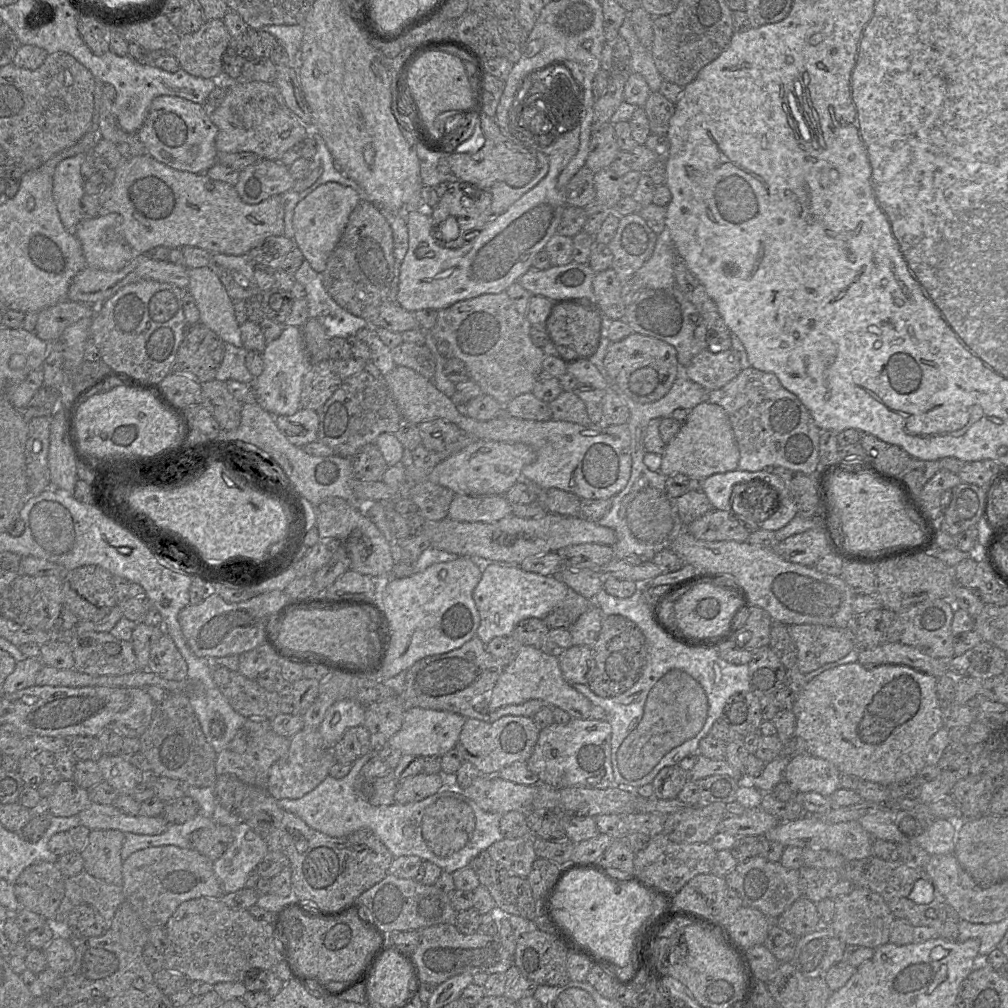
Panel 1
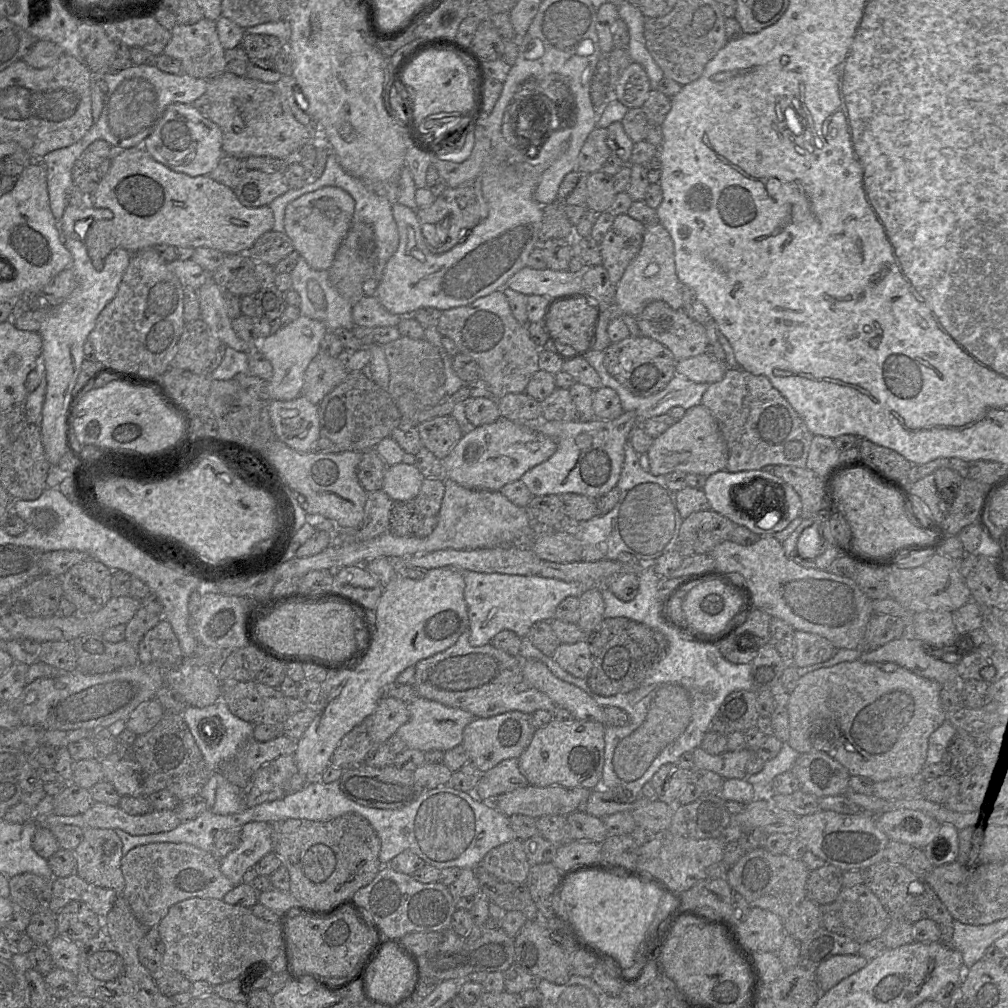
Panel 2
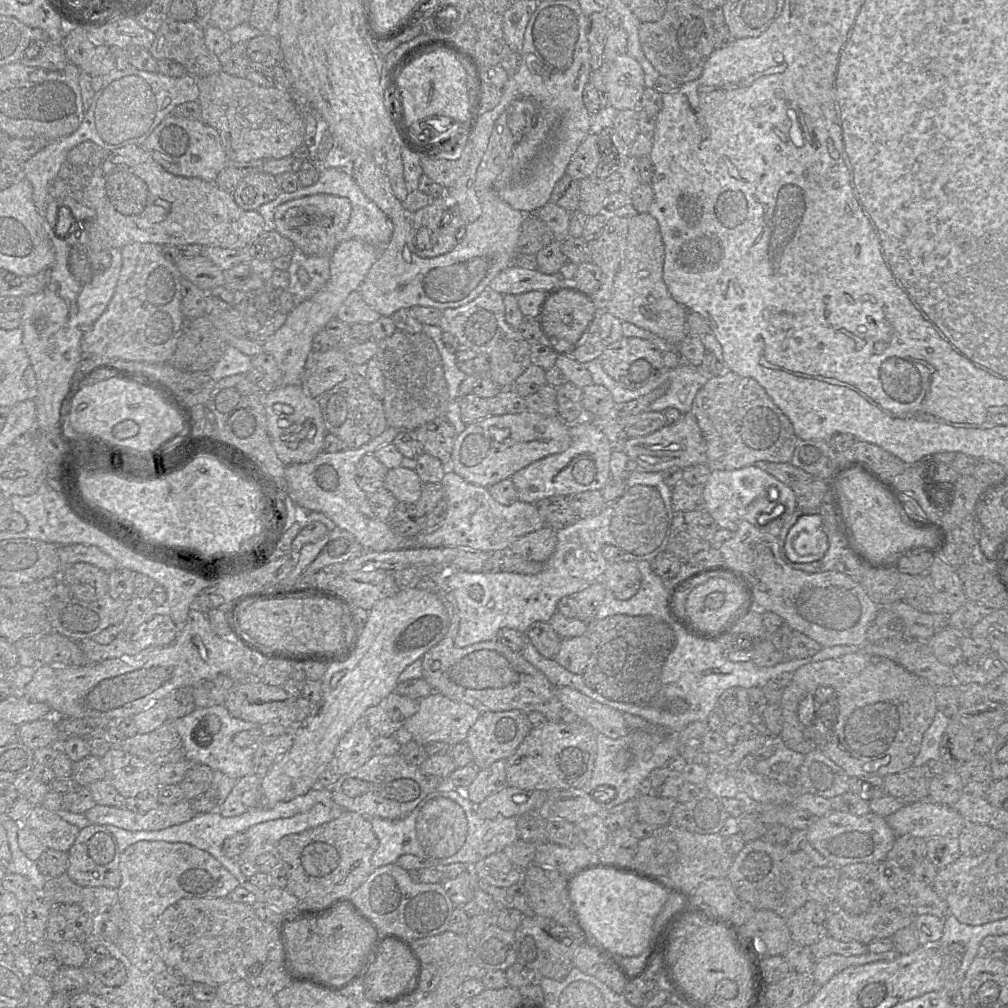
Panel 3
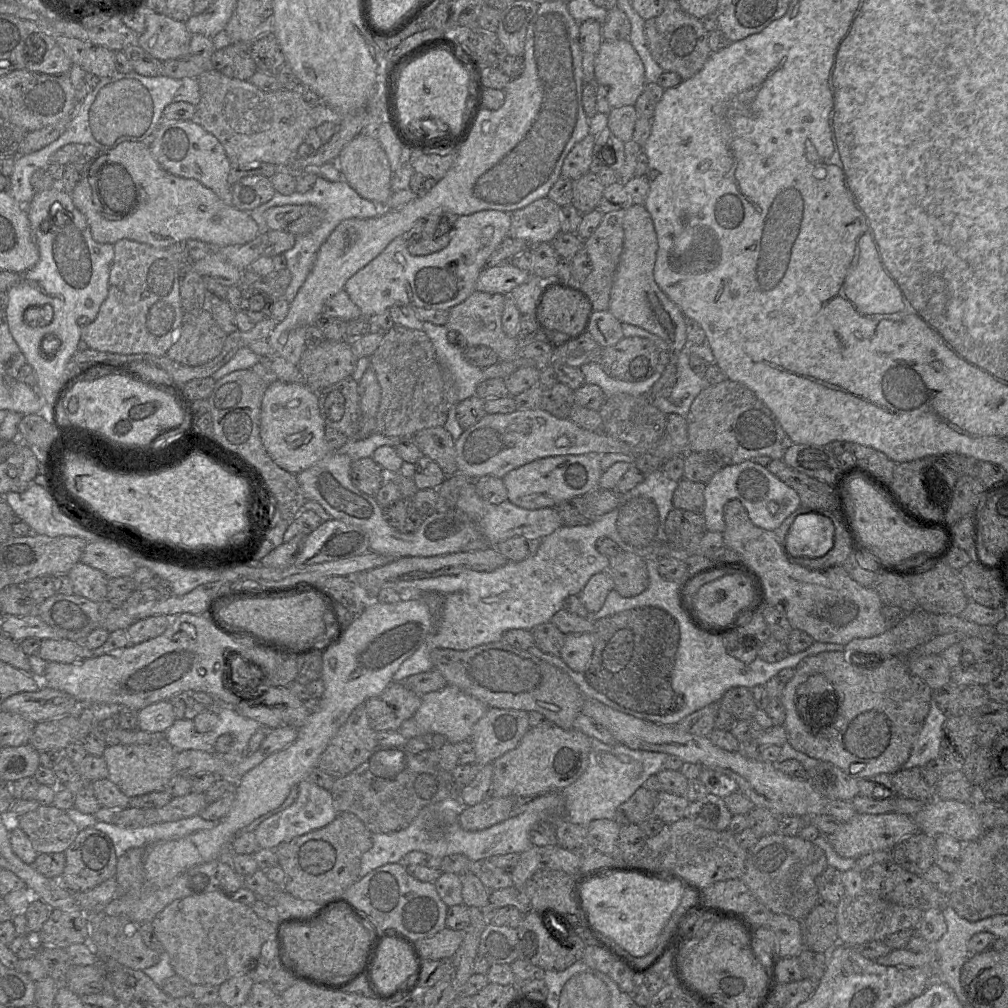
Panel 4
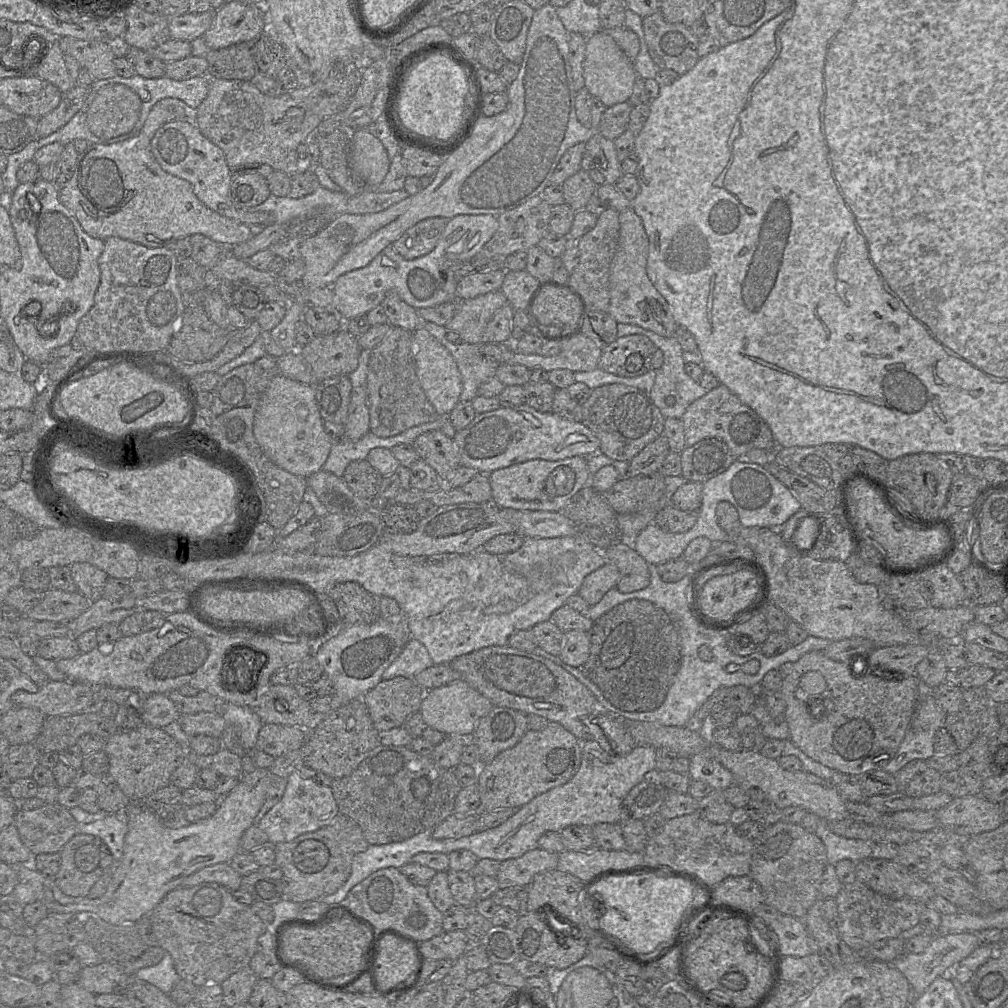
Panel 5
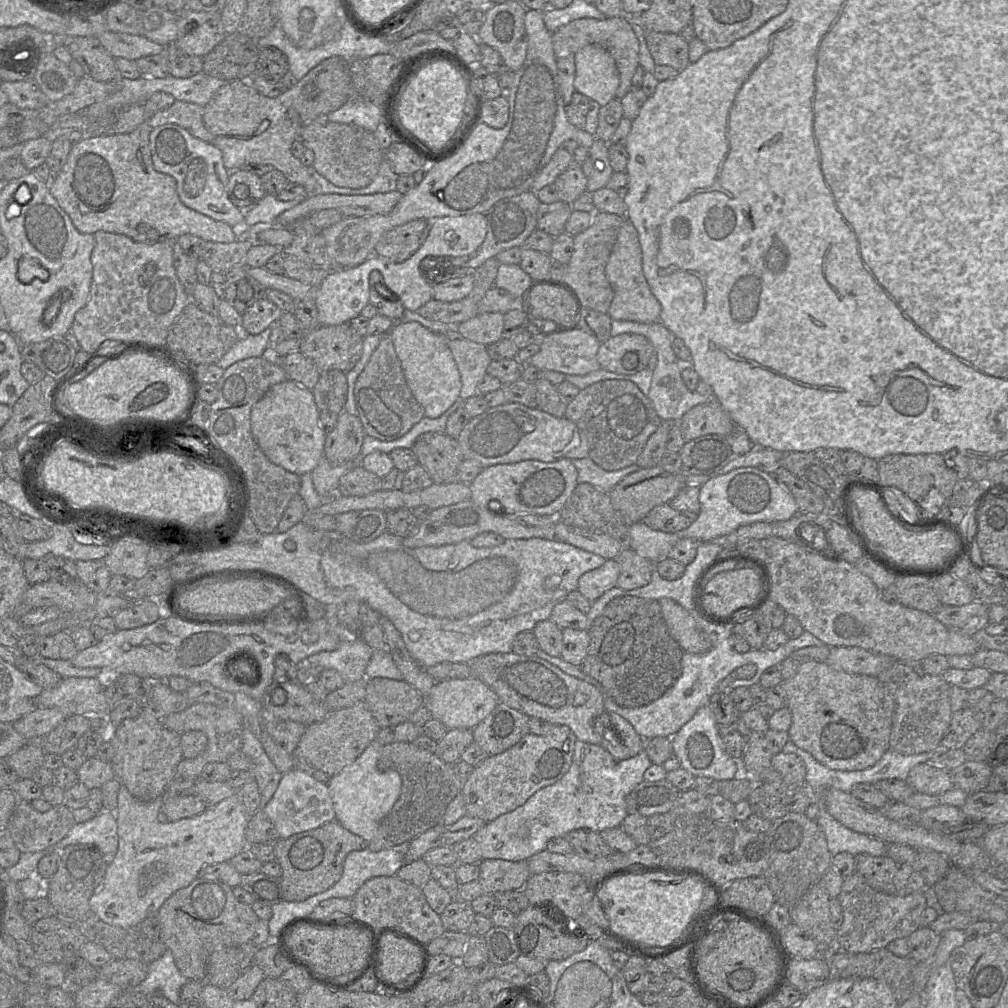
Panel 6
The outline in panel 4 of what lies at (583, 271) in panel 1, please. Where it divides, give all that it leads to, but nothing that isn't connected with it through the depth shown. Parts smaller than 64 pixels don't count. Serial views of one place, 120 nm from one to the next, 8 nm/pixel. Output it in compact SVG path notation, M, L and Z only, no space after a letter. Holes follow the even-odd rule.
M512 263L486 266L477 279L476 291L509 296L515 287L526 282L531 276L530 272L521 270Z

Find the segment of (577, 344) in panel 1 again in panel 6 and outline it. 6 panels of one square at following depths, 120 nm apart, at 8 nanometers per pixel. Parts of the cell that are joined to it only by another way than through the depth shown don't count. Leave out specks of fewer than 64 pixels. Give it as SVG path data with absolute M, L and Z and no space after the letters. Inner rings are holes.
M537 285L528 295L531 314L538 319L554 321L558 327L569 326L577 316L576 299L566 290L549 285Z

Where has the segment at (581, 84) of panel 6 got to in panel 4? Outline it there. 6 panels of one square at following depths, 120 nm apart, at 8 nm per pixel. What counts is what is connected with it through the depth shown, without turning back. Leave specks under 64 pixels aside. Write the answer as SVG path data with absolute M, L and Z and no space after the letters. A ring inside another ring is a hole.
M629 39L602 41L595 57L594 76L597 84L607 89L607 99L611 108L634 106L647 83L643 63Z

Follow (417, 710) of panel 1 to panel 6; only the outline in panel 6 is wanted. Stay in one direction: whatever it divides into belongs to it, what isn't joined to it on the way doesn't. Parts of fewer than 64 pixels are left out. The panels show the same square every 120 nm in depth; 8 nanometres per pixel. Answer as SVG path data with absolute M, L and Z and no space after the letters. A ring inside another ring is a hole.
M477 677L437 681L425 697L425 705L432 718L442 722L448 729L473 729L499 702L496 693Z

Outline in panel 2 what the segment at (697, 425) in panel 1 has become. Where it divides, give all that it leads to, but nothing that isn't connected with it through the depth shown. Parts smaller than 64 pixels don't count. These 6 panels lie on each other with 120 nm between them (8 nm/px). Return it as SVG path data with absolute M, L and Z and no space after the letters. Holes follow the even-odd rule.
M699 404L686 410L681 420L656 437L646 455L653 475L682 472L708 477L726 468L728 448L716 419L709 409Z

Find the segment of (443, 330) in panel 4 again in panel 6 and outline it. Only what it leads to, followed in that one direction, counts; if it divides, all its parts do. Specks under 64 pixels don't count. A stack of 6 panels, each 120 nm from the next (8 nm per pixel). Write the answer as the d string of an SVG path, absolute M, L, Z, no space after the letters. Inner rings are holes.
M462 337L454 340L445 340L461 375L460 400L478 394L478 384L487 374L487 368L492 359L487 346Z

